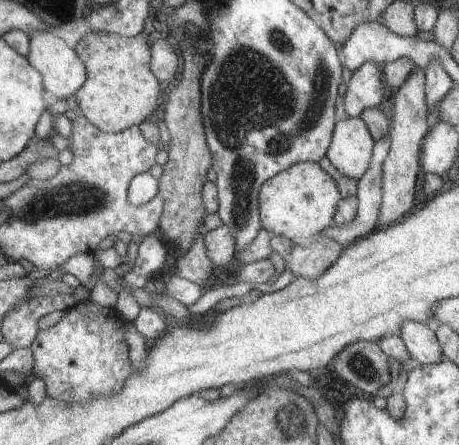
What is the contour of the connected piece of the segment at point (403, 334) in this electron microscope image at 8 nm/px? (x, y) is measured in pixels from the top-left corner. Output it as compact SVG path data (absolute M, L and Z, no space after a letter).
M408 320L403 323L399 336L416 363L437 364L443 361L443 351L432 324Z

